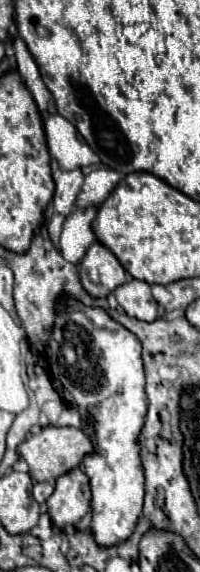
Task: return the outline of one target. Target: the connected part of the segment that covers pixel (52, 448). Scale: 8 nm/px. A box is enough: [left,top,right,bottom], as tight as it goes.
[19,427,93,481]

